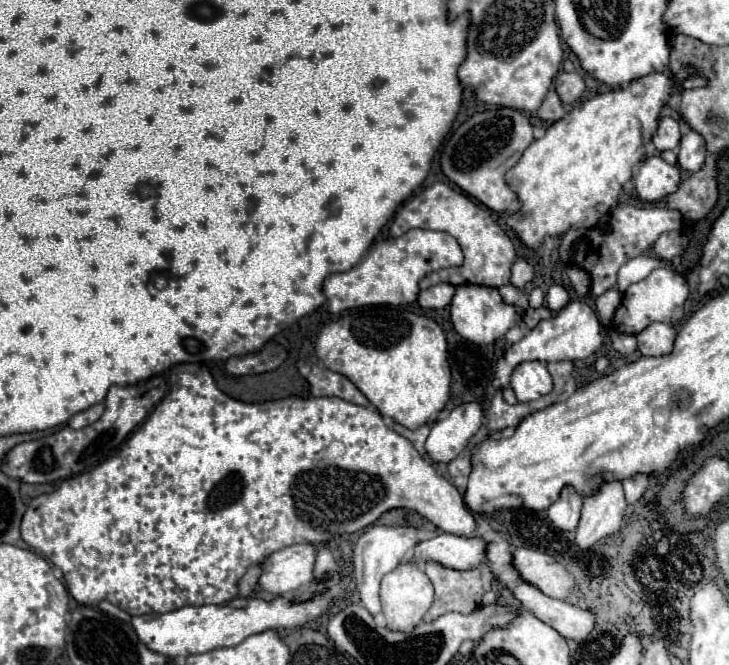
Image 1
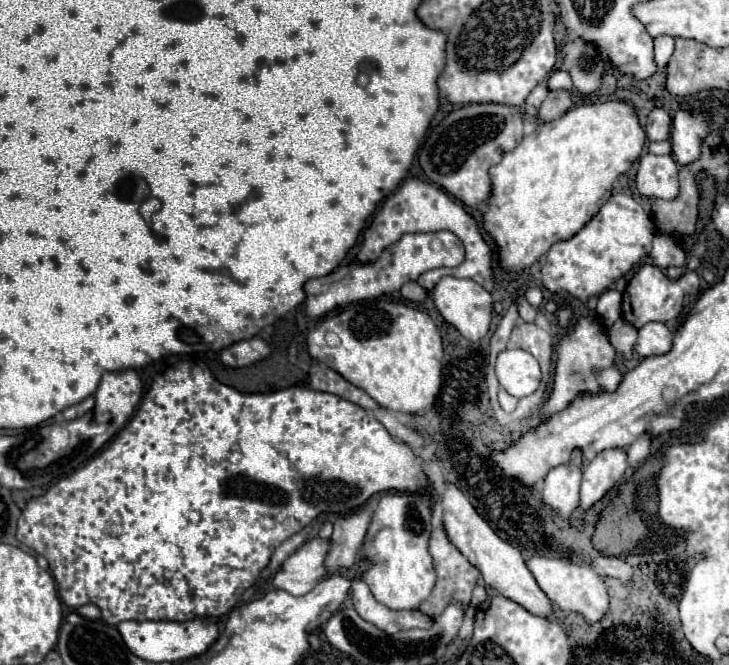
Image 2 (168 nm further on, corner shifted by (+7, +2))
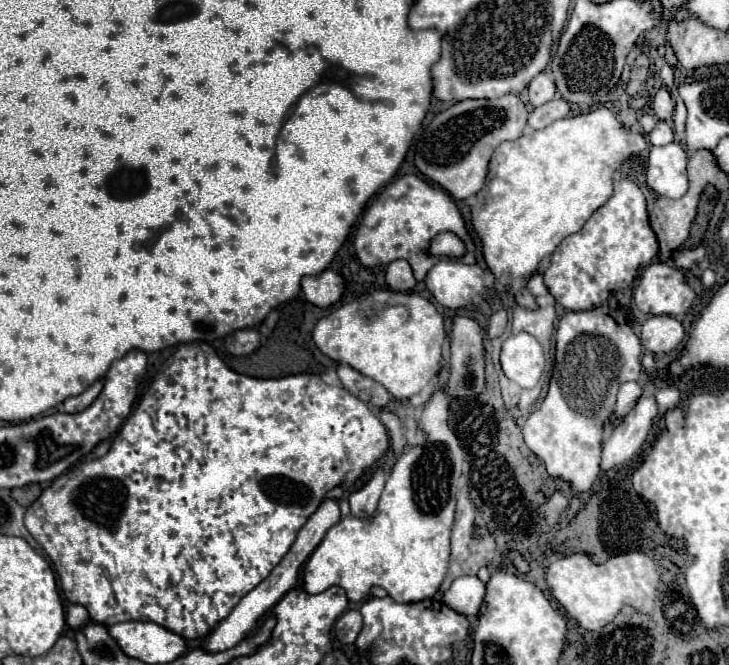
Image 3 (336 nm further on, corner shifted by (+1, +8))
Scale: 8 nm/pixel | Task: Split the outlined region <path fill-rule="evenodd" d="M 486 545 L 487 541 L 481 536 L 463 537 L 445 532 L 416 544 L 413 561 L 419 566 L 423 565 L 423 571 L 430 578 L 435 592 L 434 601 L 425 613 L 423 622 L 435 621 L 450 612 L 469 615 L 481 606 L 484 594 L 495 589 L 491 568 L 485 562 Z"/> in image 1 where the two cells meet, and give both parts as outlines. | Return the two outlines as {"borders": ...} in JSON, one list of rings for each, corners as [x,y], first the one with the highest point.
{"borders":[[[[443,533],[416,544],[413,561],[419,566],[434,561],[449,569],[475,569],[485,562],[487,541],[481,536],[463,537]]],[[[430,560],[424,563],[423,571],[425,571],[426,575],[430,578],[435,592],[434,601],[430,609],[428,609],[428,612],[425,613],[423,622],[435,621],[438,617],[450,612],[469,615],[469,613],[478,609],[478,606],[481,606],[484,594],[486,594],[487,591],[495,589],[494,578],[487,562],[483,562],[475,569],[461,571],[443,567]]]]}

